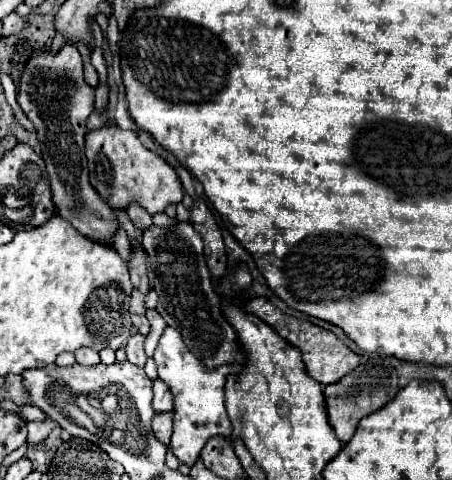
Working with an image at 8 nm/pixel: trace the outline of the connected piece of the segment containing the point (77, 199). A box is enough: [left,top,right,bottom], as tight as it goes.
[17,45,119,245]

